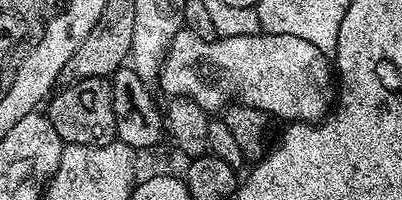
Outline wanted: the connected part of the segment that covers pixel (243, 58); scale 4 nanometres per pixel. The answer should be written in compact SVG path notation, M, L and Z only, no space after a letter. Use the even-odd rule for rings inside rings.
M180 31L168 46L157 83L167 97L187 96L210 114L233 102L256 106L271 118L283 116L286 122L321 121L336 99L336 76L327 53L292 34L263 31L214 41L201 41L190 31Z

